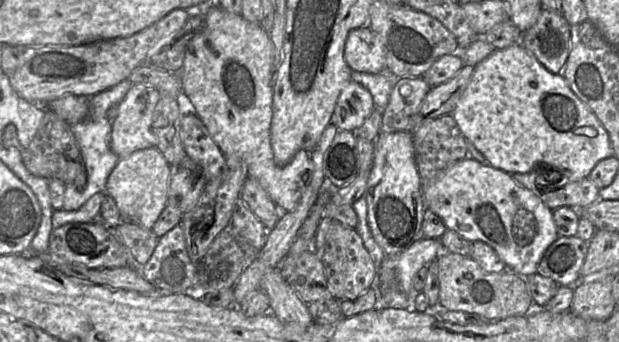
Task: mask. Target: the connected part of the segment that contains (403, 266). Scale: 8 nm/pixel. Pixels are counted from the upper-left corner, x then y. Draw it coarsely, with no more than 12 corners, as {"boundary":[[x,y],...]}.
{"boundary":[[421,238],[395,258],[407,296],[415,274],[444,252],[439,239]]}

